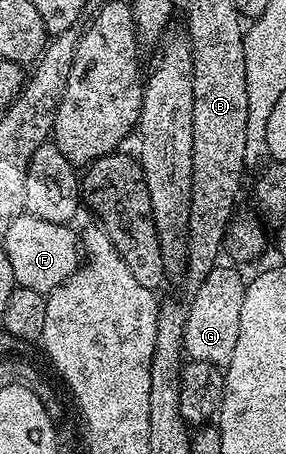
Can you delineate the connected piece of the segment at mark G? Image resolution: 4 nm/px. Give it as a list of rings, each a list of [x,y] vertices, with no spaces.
[[[224,263],[217,264],[216,268],[202,279],[202,283],[195,286],[196,294],[192,302],[187,302],[186,327],[184,328],[184,353],[191,360],[210,363],[211,365],[227,366],[228,360],[234,355],[234,343],[238,343],[238,323],[242,319],[242,299],[244,298],[245,278],[240,278],[239,268],[227,269]]]

